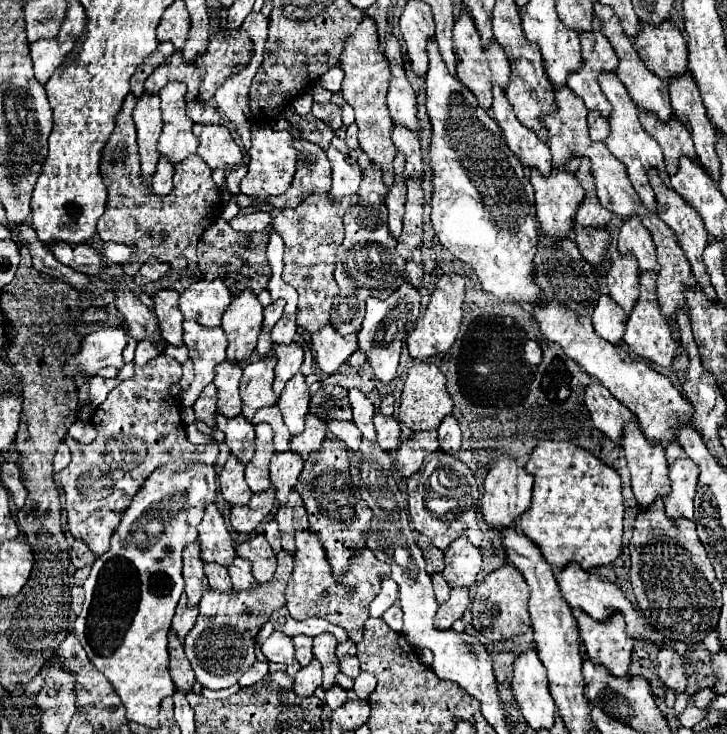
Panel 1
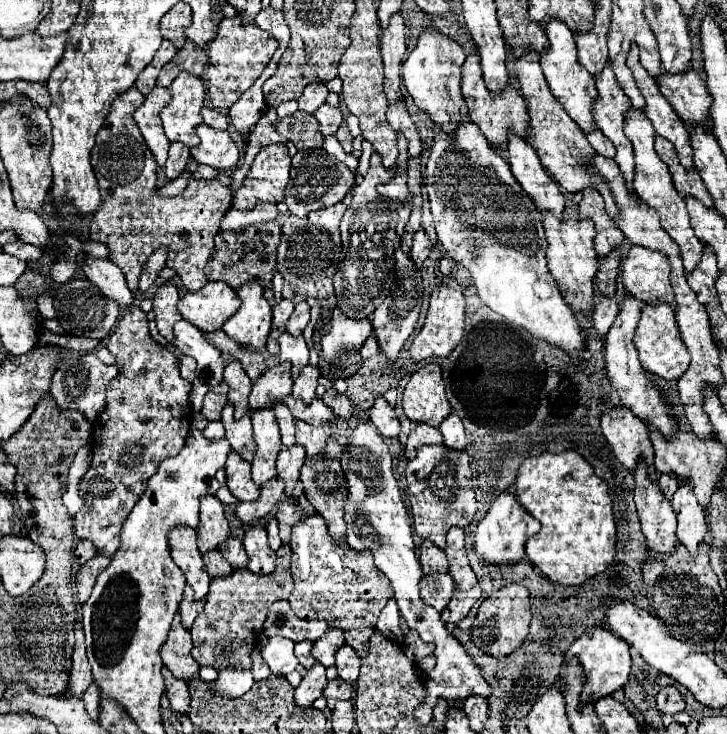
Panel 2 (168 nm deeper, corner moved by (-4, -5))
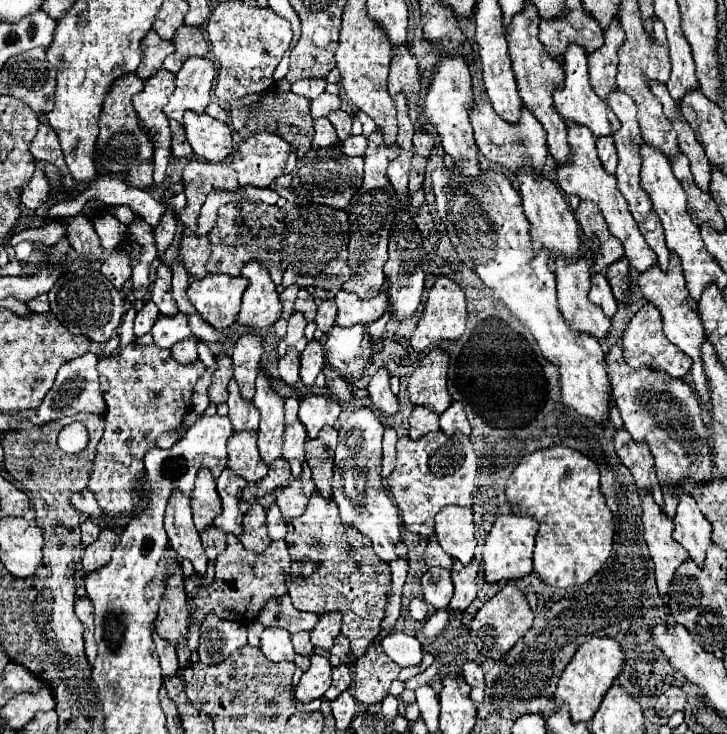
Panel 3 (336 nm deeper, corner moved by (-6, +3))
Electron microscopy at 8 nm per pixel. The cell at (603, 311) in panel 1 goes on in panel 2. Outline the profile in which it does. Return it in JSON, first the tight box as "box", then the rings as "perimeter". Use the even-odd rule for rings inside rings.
{"box":[593,297,619,337],"perimeter":[[[605,297],[605,299],[601,299],[601,301],[595,305],[593,327],[595,327],[595,331],[597,331],[599,337],[605,337],[605,335],[607,335],[607,331],[609,331],[609,327],[613,325],[617,313],[619,313],[619,305],[617,305],[615,299]]]}

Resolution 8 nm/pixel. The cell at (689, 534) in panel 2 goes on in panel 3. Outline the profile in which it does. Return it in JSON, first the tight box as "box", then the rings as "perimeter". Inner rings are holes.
{"box":[673,493,711,567],"perimeter":[[[689,493],[681,495],[673,523],[673,537],[677,539],[677,543],[687,549],[687,553],[695,559],[699,567],[703,567],[705,551],[711,545],[711,523],[709,519],[705,519],[697,501]]]}

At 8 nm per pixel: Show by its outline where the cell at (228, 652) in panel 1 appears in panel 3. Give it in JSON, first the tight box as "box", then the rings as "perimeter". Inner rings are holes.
{"box":[187,535,291,651],"perimeter":[[[227,535],[227,549],[215,559],[215,577],[209,587],[205,587],[199,597],[189,599],[189,611],[193,617],[193,625],[189,629],[187,645],[191,651],[199,647],[199,627],[205,615],[215,613],[221,619],[241,621],[249,625],[253,619],[259,617],[261,609],[269,599],[277,599],[279,595],[287,593],[287,571],[291,569],[289,547],[285,541],[271,541],[265,555],[257,555],[247,551],[241,541],[233,535]],[[241,615],[241,619],[239,619]]]}

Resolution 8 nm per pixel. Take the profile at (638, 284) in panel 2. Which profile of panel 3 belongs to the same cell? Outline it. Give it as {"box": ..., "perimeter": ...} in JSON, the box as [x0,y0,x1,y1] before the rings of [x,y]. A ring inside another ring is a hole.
{"box":[637,255,709,407],"perimeter":[[[671,255],[669,259],[669,269],[661,271],[661,267],[653,265],[653,269],[643,271],[637,275],[637,285],[643,293],[643,297],[657,305],[657,309],[663,315],[663,331],[665,335],[683,351],[693,359],[693,367],[691,367],[691,377],[695,383],[695,389],[703,401],[705,407],[709,407],[709,389],[707,389],[707,379],[703,373],[703,363],[701,363],[701,341],[703,341],[703,327],[701,327],[701,319],[697,319],[697,315],[691,311],[691,307],[687,305],[687,287],[685,287],[685,277],[681,271],[681,259],[677,259],[677,255]]]}

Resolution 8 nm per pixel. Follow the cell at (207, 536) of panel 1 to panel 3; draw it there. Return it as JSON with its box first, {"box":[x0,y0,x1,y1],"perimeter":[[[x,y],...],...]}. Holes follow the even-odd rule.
{"box":[193,469,221,533],"perimeter":[[[199,469],[195,489],[193,489],[193,521],[199,533],[207,531],[213,525],[213,519],[221,513],[221,497],[215,489],[215,479],[209,469]]]}

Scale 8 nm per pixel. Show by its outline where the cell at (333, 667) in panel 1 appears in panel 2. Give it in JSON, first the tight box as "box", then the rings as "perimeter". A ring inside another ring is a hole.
{"box":[311,627,345,667],"perimeter":[[[329,627],[329,631],[315,641],[311,655],[313,655],[319,663],[323,663],[325,667],[331,667],[331,665],[335,665],[335,651],[337,651],[339,647],[343,647],[343,645],[345,645],[343,631],[337,629],[337,627]]]}

